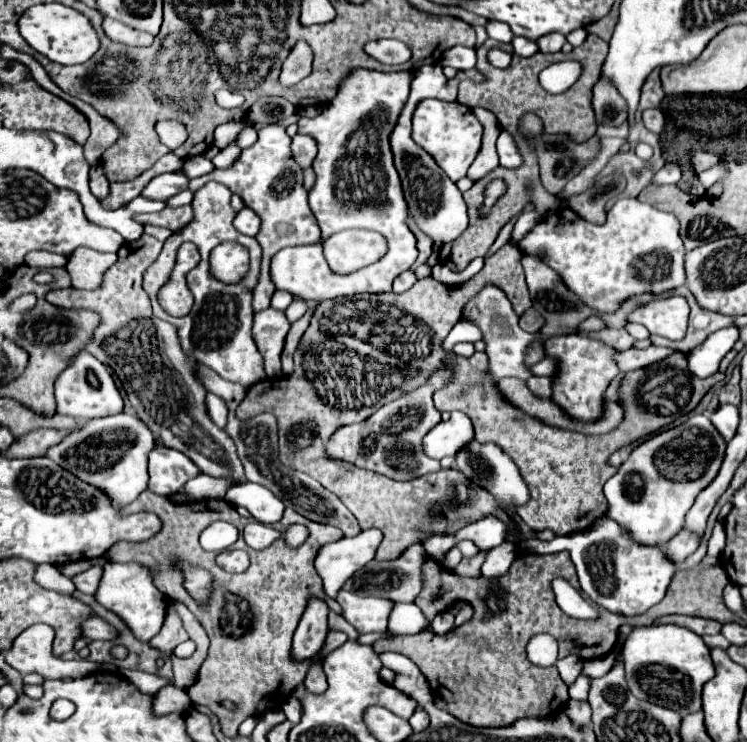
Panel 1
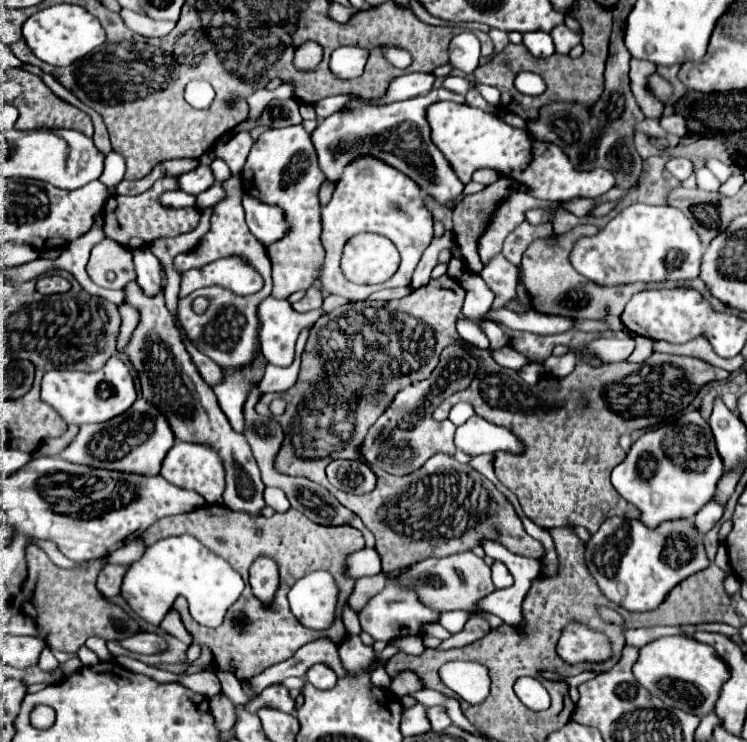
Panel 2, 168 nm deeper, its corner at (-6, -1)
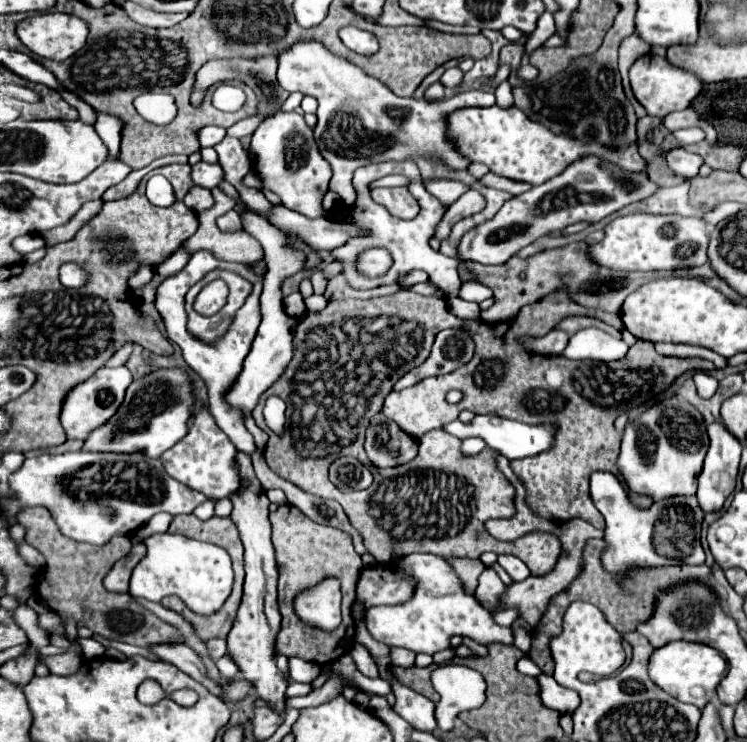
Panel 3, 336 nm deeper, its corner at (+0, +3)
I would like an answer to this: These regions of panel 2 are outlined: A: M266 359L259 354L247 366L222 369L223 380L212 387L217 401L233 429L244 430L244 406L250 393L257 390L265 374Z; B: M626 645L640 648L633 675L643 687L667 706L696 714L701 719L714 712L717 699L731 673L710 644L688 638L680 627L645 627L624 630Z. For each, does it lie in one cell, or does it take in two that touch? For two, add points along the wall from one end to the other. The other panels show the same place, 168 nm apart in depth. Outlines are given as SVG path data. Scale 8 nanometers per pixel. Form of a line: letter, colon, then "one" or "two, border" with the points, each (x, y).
A: one
B: two, border (684, 634), (658, 637), (647, 642), (640, 649)

